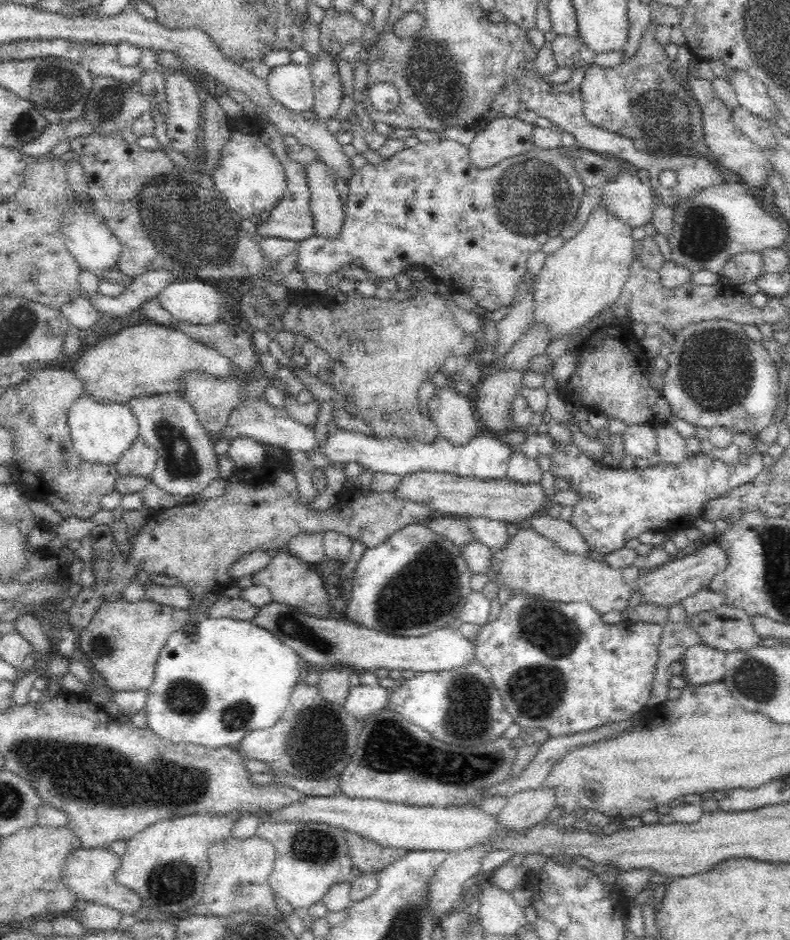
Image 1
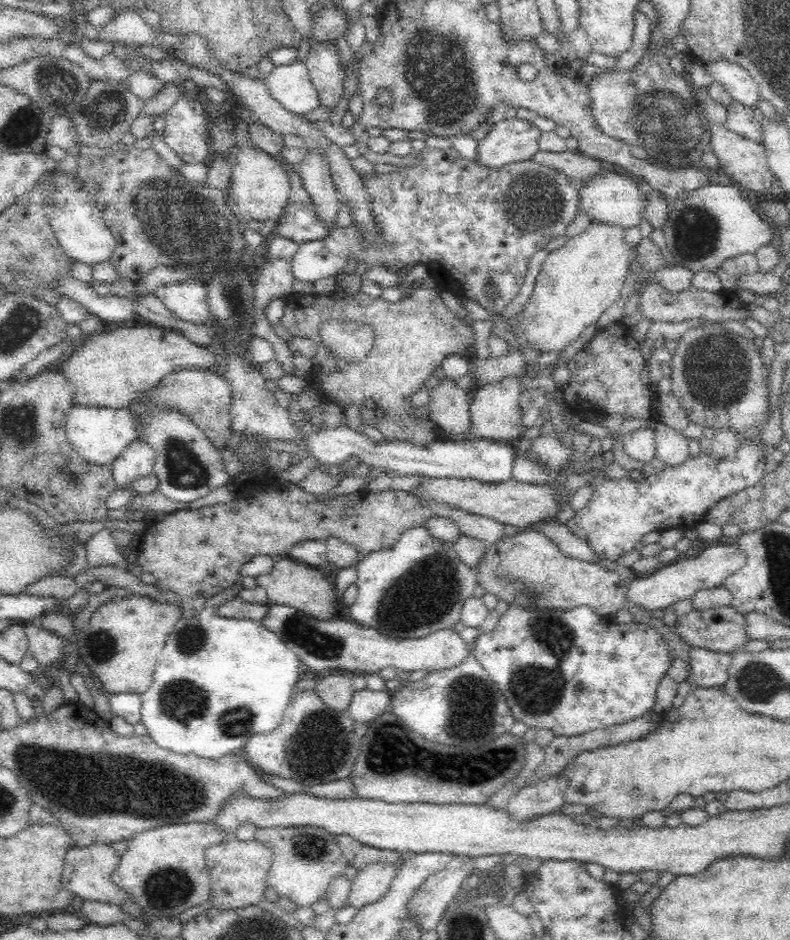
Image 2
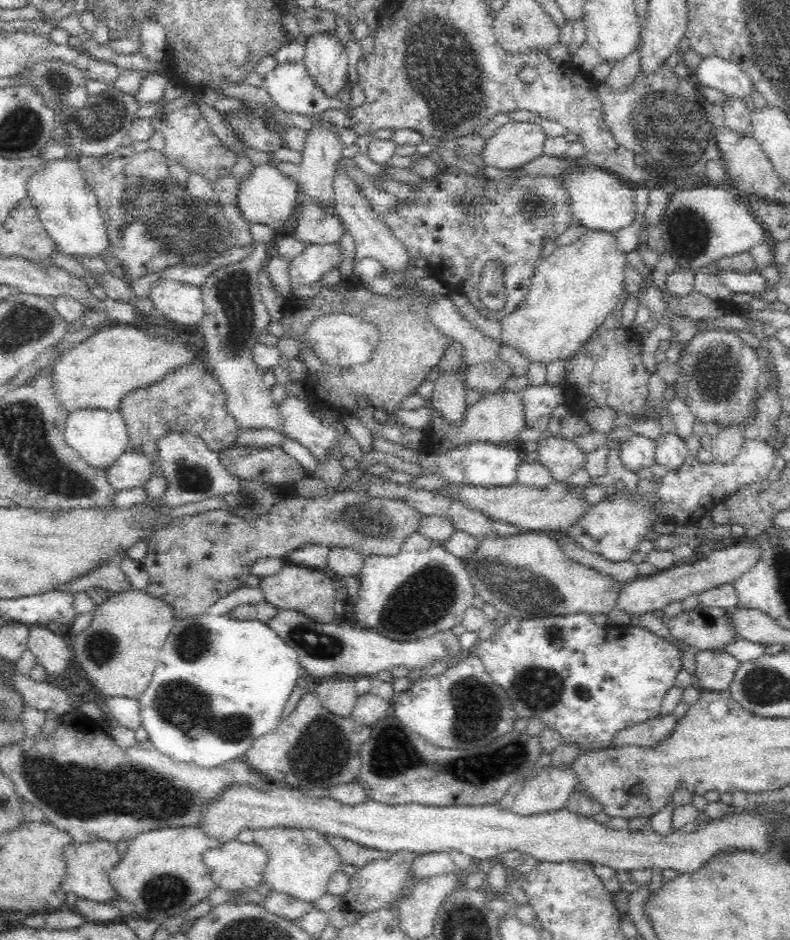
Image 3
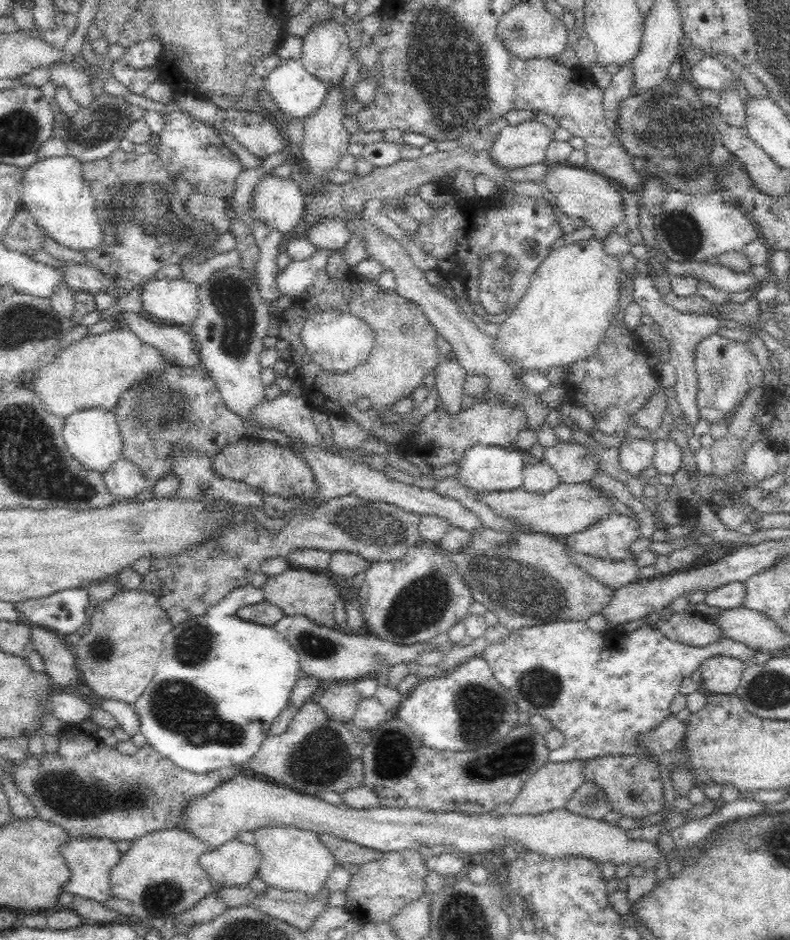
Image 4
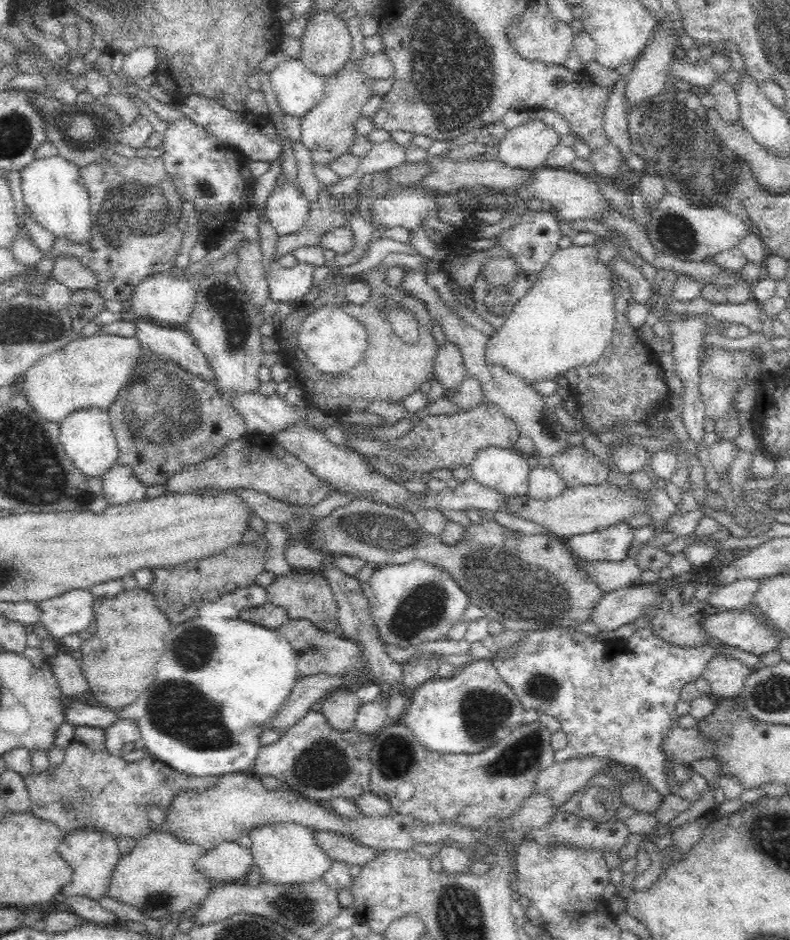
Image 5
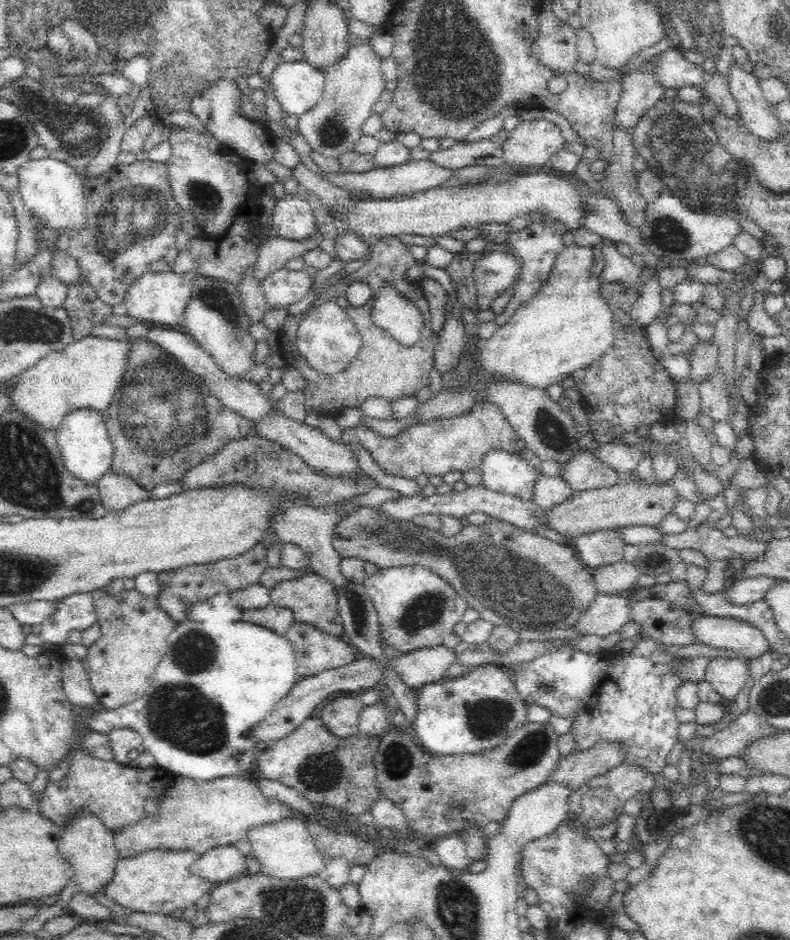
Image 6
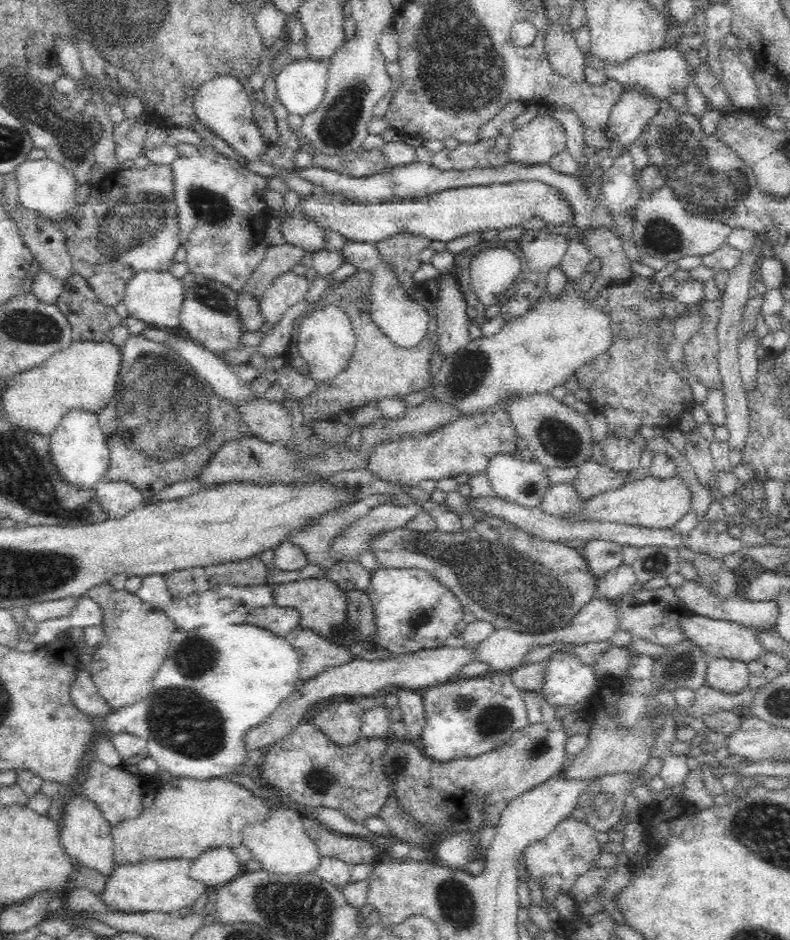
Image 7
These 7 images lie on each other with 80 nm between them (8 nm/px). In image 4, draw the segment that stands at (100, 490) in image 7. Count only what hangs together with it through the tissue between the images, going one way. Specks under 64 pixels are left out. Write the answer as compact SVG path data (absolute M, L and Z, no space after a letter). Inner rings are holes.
M124 455L103 475L116 503L128 500L149 487L137 462L127 460Z

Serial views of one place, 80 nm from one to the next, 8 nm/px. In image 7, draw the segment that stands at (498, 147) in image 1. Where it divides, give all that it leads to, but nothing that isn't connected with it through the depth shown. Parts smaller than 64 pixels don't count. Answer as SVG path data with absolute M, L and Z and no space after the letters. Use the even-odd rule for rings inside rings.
M547 114L534 117L509 136L509 162L522 165L548 165L549 160L567 149L567 134L560 121Z

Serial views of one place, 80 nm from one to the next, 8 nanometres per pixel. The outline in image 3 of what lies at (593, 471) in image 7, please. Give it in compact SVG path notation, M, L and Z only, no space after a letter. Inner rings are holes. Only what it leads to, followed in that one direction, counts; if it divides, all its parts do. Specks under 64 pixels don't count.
M561 436L541 437L535 460L548 468L554 481L567 482L579 469L584 469L584 454L574 441Z

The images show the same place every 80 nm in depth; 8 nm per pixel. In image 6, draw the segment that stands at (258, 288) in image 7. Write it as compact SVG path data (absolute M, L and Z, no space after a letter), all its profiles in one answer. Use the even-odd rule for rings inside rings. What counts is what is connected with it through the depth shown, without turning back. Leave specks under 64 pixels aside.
M314 224L314 234L301 239L288 237L270 238L263 242L259 249L259 257L256 261L256 277L263 281L271 272L284 267L284 263L290 259L300 257L303 252L320 247L324 240L322 226Z

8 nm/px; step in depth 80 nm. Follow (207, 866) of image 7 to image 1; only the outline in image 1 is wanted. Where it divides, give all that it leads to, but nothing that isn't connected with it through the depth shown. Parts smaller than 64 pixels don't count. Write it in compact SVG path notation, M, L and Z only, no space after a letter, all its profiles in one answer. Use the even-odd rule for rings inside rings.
M234 836L216 841L209 848L210 872L206 877L200 904L192 906L186 915L220 916L260 915L278 918L278 904L269 883L276 856L272 841L261 836L239 839Z

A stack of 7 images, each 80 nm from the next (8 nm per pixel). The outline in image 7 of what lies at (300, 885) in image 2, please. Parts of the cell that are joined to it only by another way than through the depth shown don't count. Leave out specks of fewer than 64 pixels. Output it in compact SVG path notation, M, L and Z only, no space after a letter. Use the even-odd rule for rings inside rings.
M279 802L270 803L272 812L264 822L250 824L242 832L242 844L250 847L254 860L260 862L262 870L286 876L304 876L314 873L322 857L317 844L309 837L304 828L304 818L294 809Z

